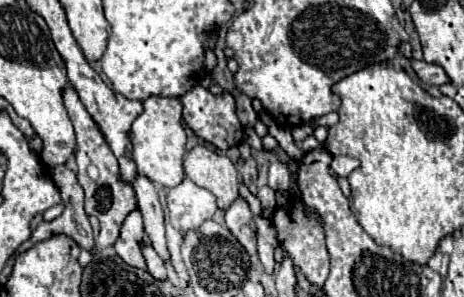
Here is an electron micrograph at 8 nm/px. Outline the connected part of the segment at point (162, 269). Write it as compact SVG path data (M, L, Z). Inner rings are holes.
M142 240L142 254L146 258L146 270L156 278L156 280L166 280L168 278L168 266L166 262L154 252L152 244L148 240Z

